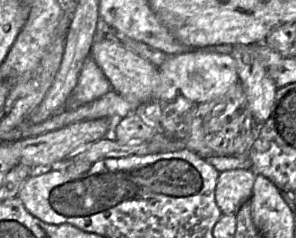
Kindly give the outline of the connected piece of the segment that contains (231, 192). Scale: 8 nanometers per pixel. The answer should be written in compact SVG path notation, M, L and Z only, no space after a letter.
M251 168L220 172L215 187L215 201L222 214L237 213L241 205L250 199L256 176Z

